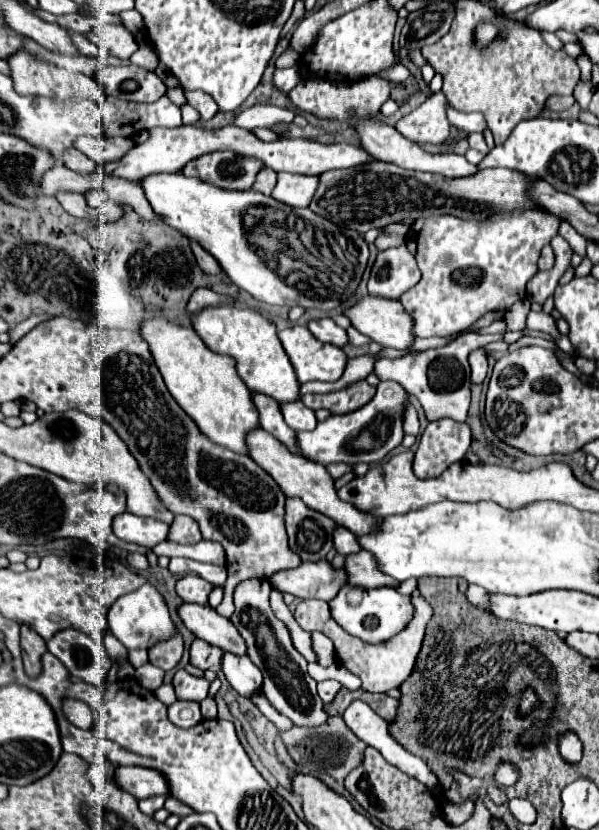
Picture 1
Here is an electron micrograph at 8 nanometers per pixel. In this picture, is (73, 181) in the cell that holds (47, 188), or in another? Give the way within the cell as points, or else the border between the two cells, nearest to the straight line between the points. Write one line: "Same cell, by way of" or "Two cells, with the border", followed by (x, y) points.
Same cell, by way of (60, 182)

